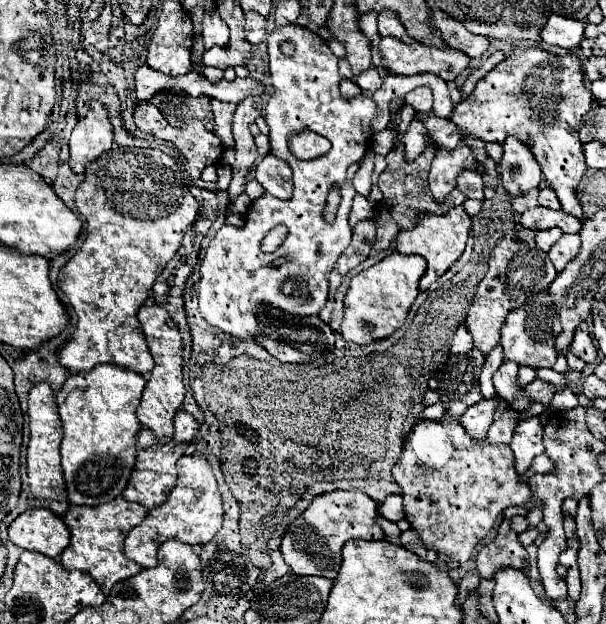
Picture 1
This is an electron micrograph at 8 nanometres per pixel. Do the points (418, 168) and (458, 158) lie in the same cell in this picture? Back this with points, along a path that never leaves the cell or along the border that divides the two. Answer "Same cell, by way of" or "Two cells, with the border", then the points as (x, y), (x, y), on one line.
Two cells, with the border (438, 148), (428, 174), (430, 192), (433, 194), (435, 201), (443, 202), (446, 201), (449, 193), (456, 188)

